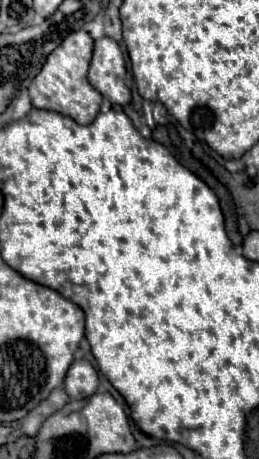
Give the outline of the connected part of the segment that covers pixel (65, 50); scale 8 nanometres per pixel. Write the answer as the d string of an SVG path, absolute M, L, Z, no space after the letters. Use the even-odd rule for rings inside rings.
M86 31L70 33L60 43L60 47L56 47L48 55L42 71L28 87L32 105L38 109L58 111L62 115L72 117L76 123L82 123L82 125L92 123L100 111L100 105L102 105L102 95L88 83L88 77L86 77L90 59L92 59L92 51L94 51L94 39Z

